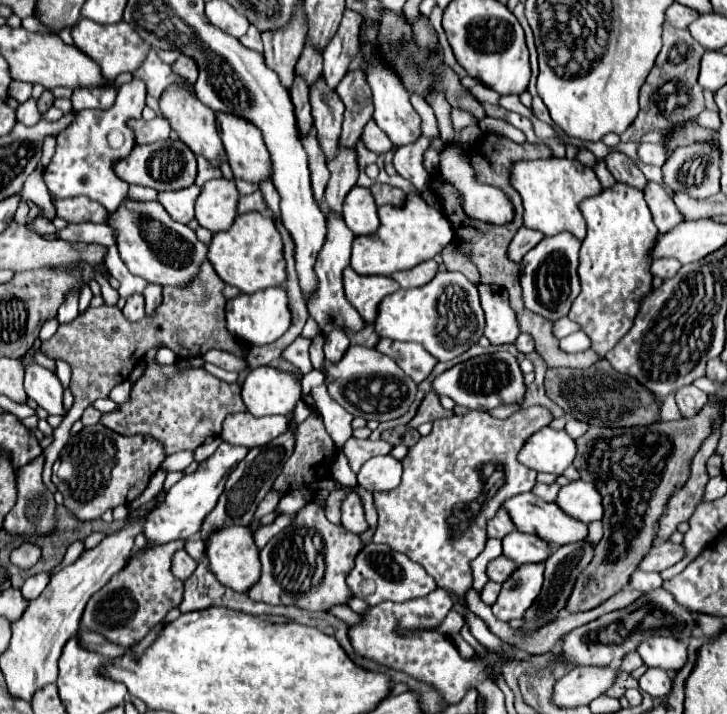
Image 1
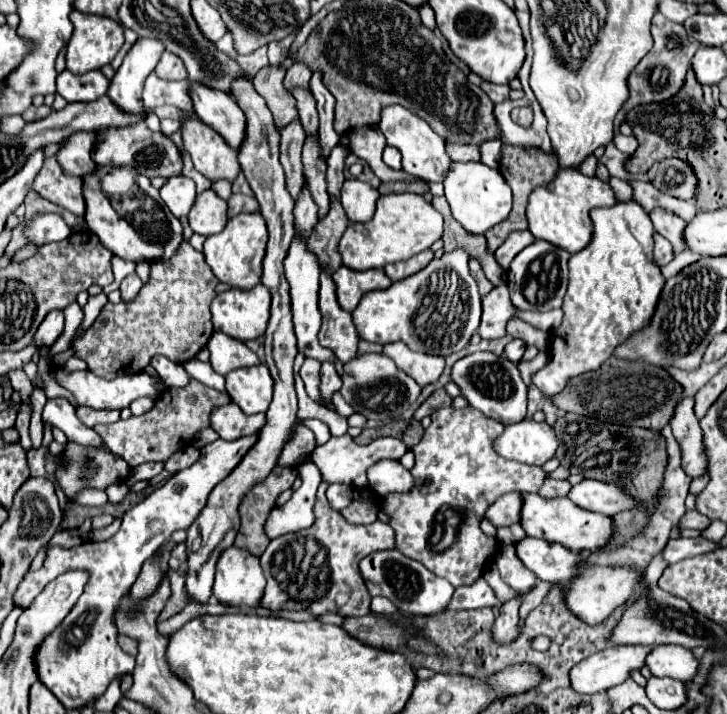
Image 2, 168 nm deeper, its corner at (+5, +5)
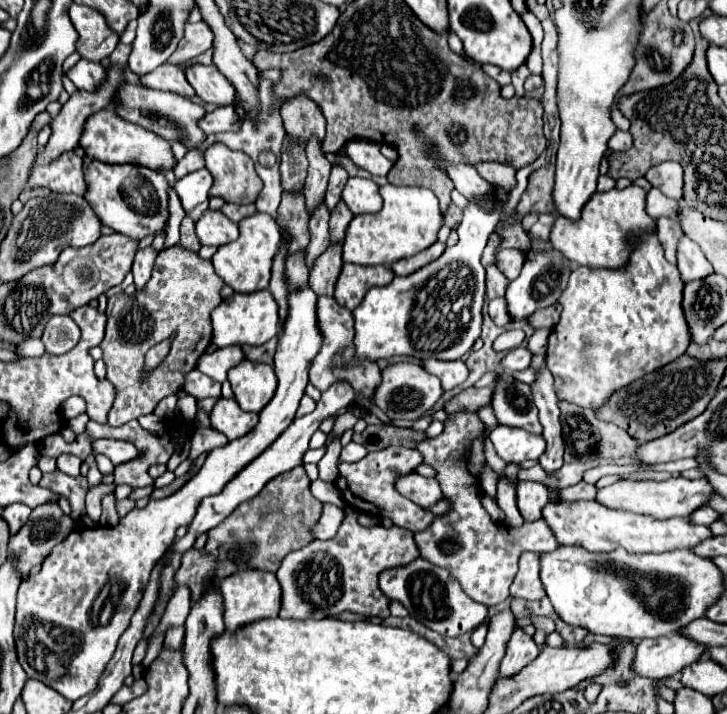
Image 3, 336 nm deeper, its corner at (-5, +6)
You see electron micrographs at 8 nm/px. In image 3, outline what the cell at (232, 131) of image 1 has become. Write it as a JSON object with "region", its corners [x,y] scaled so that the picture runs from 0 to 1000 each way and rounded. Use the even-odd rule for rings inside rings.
{"region":[[[260,91],[254,97],[257,113],[268,125],[271,136],[279,139],[282,144],[304,144],[304,147],[318,147],[323,125],[320,119],[296,97],[296,91]]]}

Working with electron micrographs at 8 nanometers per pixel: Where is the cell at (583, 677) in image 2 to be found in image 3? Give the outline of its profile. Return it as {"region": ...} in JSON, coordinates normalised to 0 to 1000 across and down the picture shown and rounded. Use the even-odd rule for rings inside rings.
{"region":[[[939,889],[884,895],[876,903],[871,937],[884,948],[909,954],[915,948],[934,943],[939,934],[961,926],[964,920],[967,906],[956,903],[956,898]]]}

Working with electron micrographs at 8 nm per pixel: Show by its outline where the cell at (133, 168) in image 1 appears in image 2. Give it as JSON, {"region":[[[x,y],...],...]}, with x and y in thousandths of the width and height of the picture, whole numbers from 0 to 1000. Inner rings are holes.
{"region":[[[197,171],[188,176],[169,176],[169,179],[144,179],[133,185],[133,207],[128,207],[128,224],[133,232],[180,232],[191,244],[205,249],[221,246],[249,246],[252,238],[252,216],[249,210],[221,185],[208,185]]]}

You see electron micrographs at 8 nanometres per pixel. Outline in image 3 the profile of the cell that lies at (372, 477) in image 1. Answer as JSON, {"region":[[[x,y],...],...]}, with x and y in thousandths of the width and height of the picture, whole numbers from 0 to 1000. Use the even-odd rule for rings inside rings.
{"region":[[[563,662],[552,668],[546,674],[546,688],[582,713],[590,713],[593,707],[598,707],[612,696],[601,671],[587,671],[587,668],[579,668],[576,662]]]}

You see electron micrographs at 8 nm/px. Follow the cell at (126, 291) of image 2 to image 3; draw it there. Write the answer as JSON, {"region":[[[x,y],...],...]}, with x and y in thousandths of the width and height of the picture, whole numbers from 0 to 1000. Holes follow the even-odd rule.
{"region":[[[208,343],[188,352],[186,368],[183,368],[183,385],[186,385],[186,402],[188,405],[197,405],[199,396],[205,394],[208,377],[210,377],[210,368],[213,368],[213,360],[216,360],[216,352]]]}

